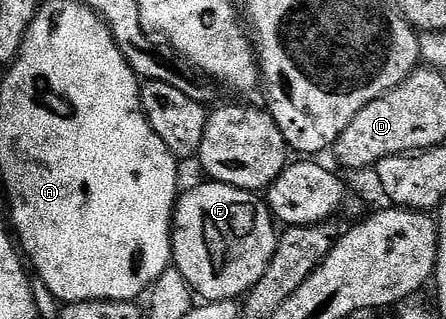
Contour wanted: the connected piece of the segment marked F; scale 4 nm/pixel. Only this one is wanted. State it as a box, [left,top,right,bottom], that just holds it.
[171,180,279,301]

